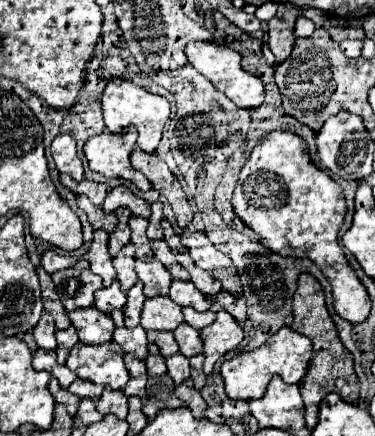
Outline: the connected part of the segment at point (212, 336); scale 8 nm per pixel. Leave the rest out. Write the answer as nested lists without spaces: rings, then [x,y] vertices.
[[[220,310],[216,312],[216,320],[200,330],[200,336],[204,340],[204,372],[212,374],[216,360],[234,350],[242,342],[244,332],[242,326],[226,310]]]

